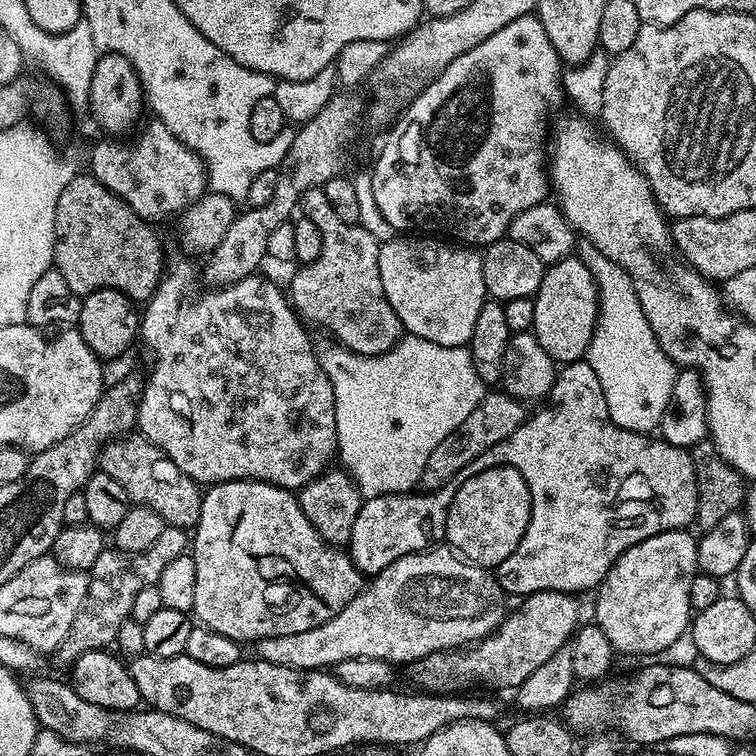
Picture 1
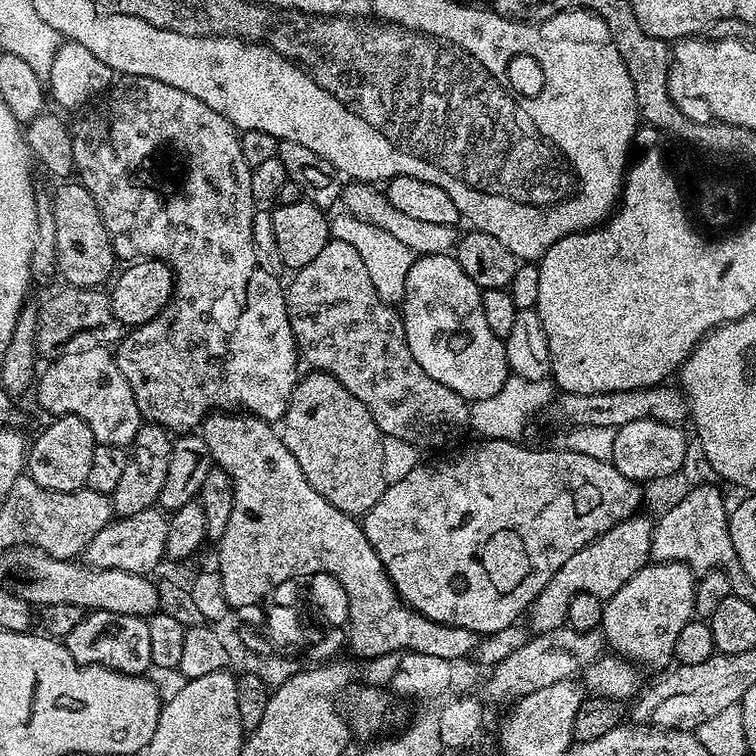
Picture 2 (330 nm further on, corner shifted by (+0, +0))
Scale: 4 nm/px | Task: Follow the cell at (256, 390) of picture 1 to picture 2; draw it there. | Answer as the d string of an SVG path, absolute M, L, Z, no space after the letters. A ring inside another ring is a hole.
M130 76L123 81L125 84L119 82L113 83L107 89L106 95L99 101L100 105L81 122L80 125L75 125L72 134L72 145L74 146L74 162L76 163L76 172L82 174L82 183L86 190L90 190L90 194L94 198L94 202L98 206L98 210L102 214L102 222L108 228L110 234L110 242L112 249L116 251L117 257L124 262L135 262L141 258L151 258L153 260L162 260L172 270L174 283L172 286L172 299L169 300L168 305L161 310L161 312L150 321L149 324L141 324L138 330L132 330L127 333L119 341L118 347L115 349L114 355L118 362L118 370L122 370L122 378L126 378L126 382L132 387L132 396L140 403L140 414L145 421L154 422L158 426L167 428L169 430L192 430L197 427L198 422L203 421L206 414L211 413L213 410L222 412L233 411L234 406L237 409L243 410L245 413L257 416L262 420L269 422L280 422L284 418L284 409L290 402L292 397L292 389L294 387L294 375L292 376L292 352L294 356L294 337L292 335L292 327L286 323L284 314L284 292L278 290L276 292L276 280L272 276L268 276L268 272L264 268L260 268L262 257L259 252L255 251L252 247L252 213L254 211L254 201L250 194L250 178L252 177L251 171L246 170L244 159L242 158L242 146L238 139L238 129L233 124L229 124L226 118L222 118L218 114L218 110L210 110L205 108L202 100L196 100L194 94L189 92L180 92L178 86L173 84L158 84L154 78L149 76Z

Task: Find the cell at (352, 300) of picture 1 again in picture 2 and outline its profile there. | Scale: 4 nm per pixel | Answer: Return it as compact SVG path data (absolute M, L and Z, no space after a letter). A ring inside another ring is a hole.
M329 239L326 246L306 266L295 269L292 281L284 292L284 314L286 323L292 327L295 347L304 355L309 369L330 374L366 410L370 410L370 418L378 426L385 437L402 442L410 442L418 450L424 448L440 448L443 444L452 444L470 428L470 404L454 394L450 386L442 386L442 382L434 382L418 362L414 362L414 354L410 354L410 346L406 342L404 317L393 305L382 302L378 298L378 290L374 290L374 282L370 282L370 274L366 271L366 262L358 255L358 250L348 242Z

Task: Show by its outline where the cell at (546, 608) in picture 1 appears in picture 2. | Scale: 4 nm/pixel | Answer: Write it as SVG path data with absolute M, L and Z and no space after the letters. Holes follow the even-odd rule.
M644 514L631 516L629 520L620 520L598 539L591 540L585 548L578 550L574 558L562 562L558 574L550 578L550 582L538 594L535 604L530 609L531 631L537 634L565 627L570 598L574 594L589 592L605 602L614 594L618 594L618 590L622 590L622 586L630 582L632 575L649 563L652 553L652 525L653 521L647 520Z

